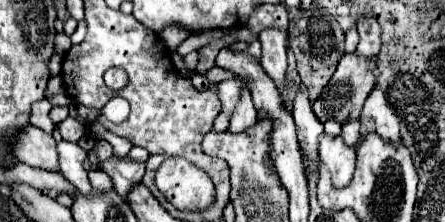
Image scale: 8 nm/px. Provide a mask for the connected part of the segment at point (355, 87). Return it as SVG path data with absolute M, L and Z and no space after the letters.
M356 52L352 54L344 54L338 62L338 68L334 72L334 76L330 78L328 86L322 90L322 96L314 102L314 112L316 116L326 122L328 118L334 118L336 122L348 122L348 120L356 120L362 112L362 106L368 98L368 94L372 92L374 84L376 84L376 76L372 74L372 70L376 68L376 58L364 58Z

